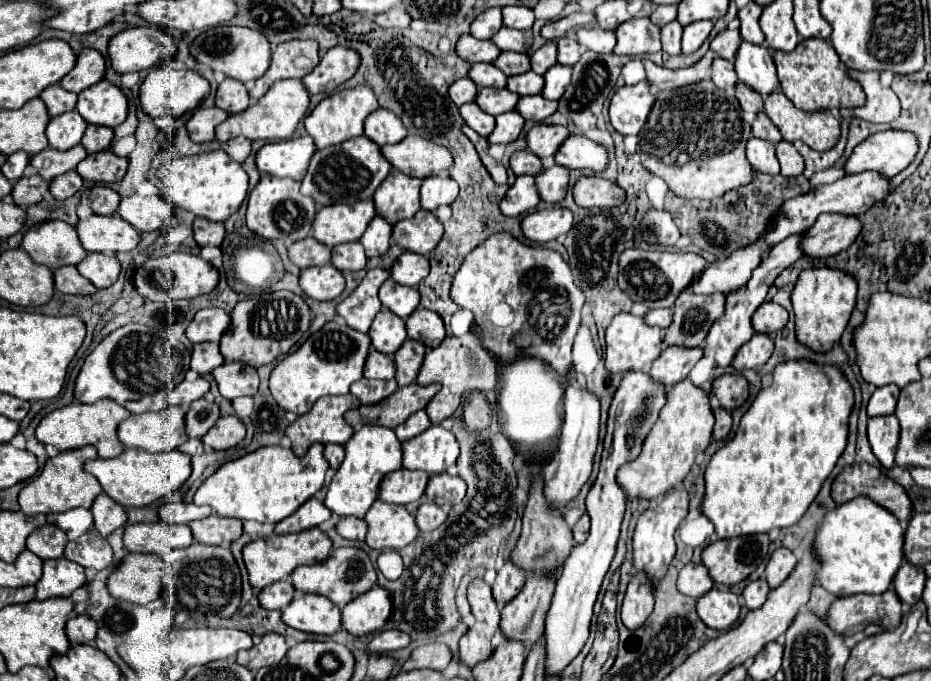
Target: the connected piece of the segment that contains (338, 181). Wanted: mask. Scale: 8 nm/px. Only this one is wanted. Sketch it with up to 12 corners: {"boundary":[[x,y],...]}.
{"boundary":[[366,135],[318,149],[302,193],[370,199],[390,163]]}

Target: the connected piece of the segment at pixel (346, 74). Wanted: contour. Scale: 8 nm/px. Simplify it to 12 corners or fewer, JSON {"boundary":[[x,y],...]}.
{"boundary":[[332,47],[302,77],[308,93],[332,93],[358,69],[358,55]]}

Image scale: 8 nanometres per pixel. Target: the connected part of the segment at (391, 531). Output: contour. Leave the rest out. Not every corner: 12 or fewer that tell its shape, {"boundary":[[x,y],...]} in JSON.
{"boundary":[[378,499],[364,519],[370,549],[402,549],[418,535],[402,505]]}

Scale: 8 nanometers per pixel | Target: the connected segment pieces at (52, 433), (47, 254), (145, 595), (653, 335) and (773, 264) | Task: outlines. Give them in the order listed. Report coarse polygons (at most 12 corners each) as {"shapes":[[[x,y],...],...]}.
{"shapes":[[[112,399],[72,403],[36,427],[58,451],[94,445],[124,451],[116,429],[130,411]],[[64,221],[30,227],[22,247],[50,269],[86,257],[76,229]],[[128,553],[110,573],[116,599],[162,597],[162,555]],[[620,313],[606,329],[606,367],[648,371],[660,327]],[[800,235],[774,245],[744,287],[726,295],[706,353],[728,367],[754,335],[770,285],[802,257]]]}

